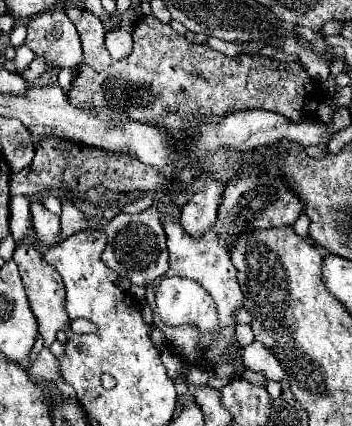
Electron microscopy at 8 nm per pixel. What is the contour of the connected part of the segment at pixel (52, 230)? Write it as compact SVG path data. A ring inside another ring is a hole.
M31 200L31 220L33 220L33 228L39 234L39 238L47 246L55 246L59 232L61 232L59 216L49 212L39 200Z

